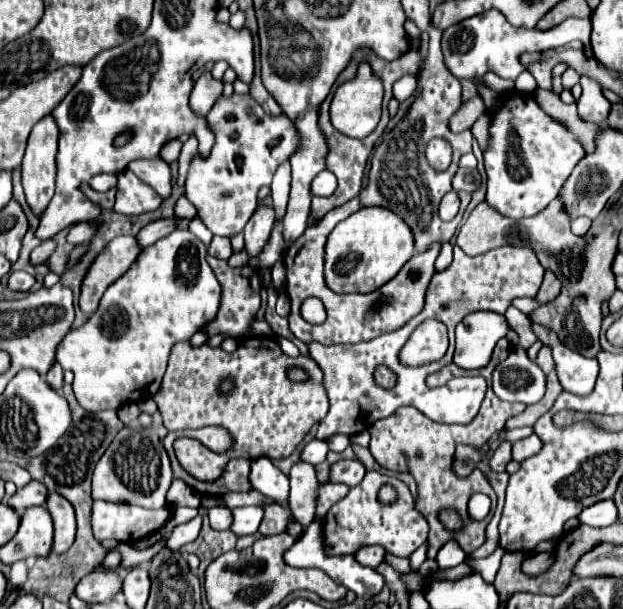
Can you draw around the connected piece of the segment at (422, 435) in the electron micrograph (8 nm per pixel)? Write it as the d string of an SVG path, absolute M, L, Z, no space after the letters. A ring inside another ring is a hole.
M487 388L485 400L481 404L479 414L475 416L475 420L467 426L457 426L457 424L437 424L431 422L425 414L421 414L417 408L399 408L393 416L377 420L369 432L371 432L371 444L369 450L373 454L373 458L377 458L377 462L383 468L389 470L399 470L403 472L405 466L409 466L415 482L417 482L417 500L415 500L415 508L427 518L429 522L429 538L427 538L427 558L435 560L439 548L447 542L447 540L457 540L459 546L471 554L473 550L477 550L486 539L486 527L490 522L494 509L497 504L497 496L491 488L491 484L485 480L481 470L473 470L471 476L467 478L457 478L451 472L451 456L455 452L457 444L469 444L473 448L481 448L483 444L489 442L489 438L505 428L505 422L511 416L517 416L525 410L525 404L509 404L503 400L497 400L497 396L493 394L491 388ZM475 492L483 492L490 497L492 502L491 511L483 522L473 522L467 516L467 500L471 494ZM441 508L453 508L455 512L459 512L461 520L465 520L465 528L461 532L449 532L445 528L445 524L441 524L437 512L441 512Z

